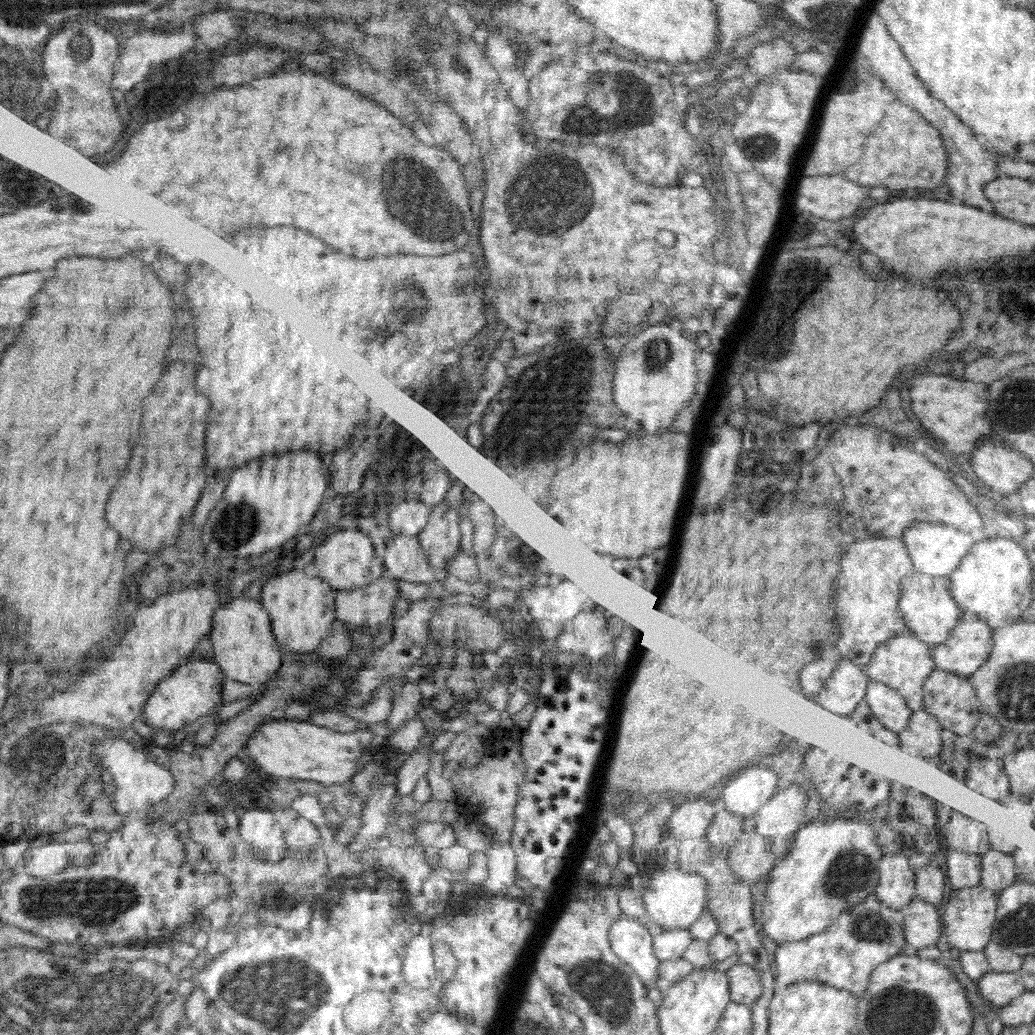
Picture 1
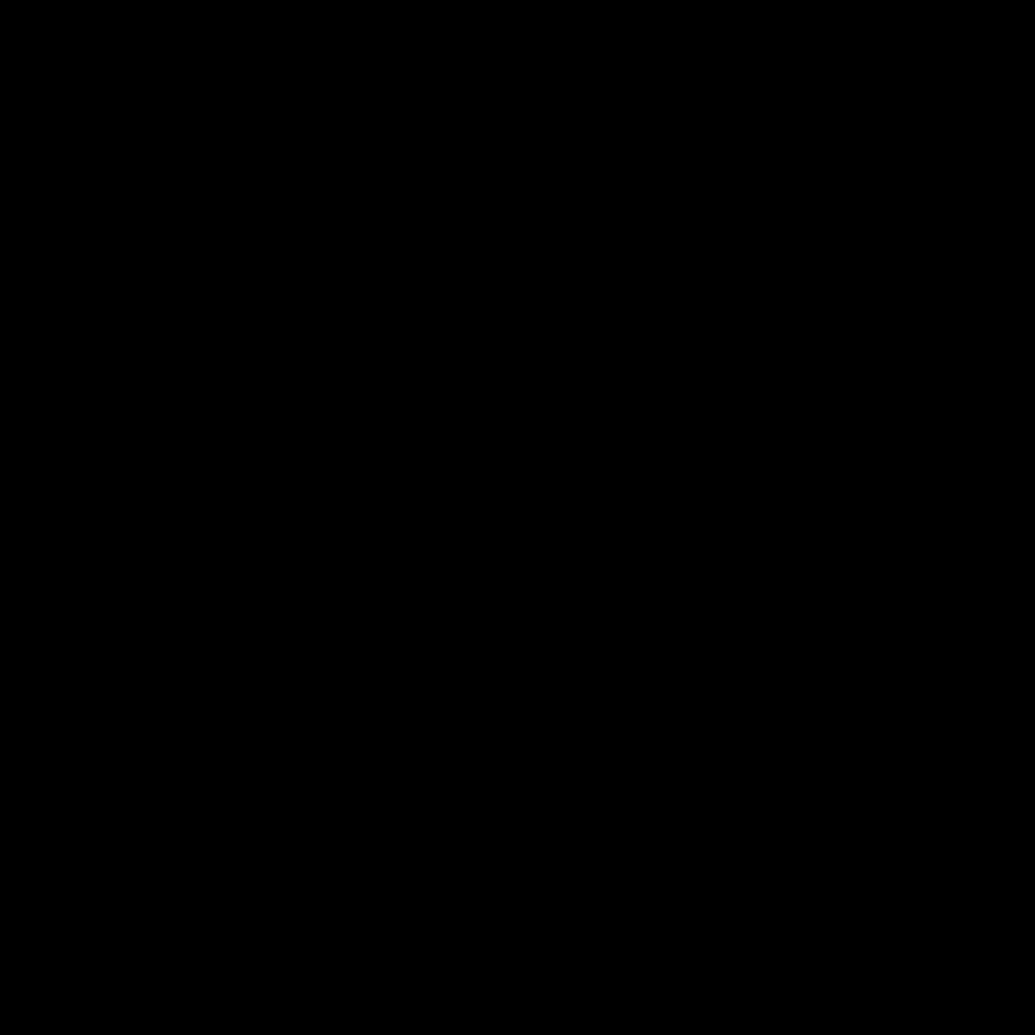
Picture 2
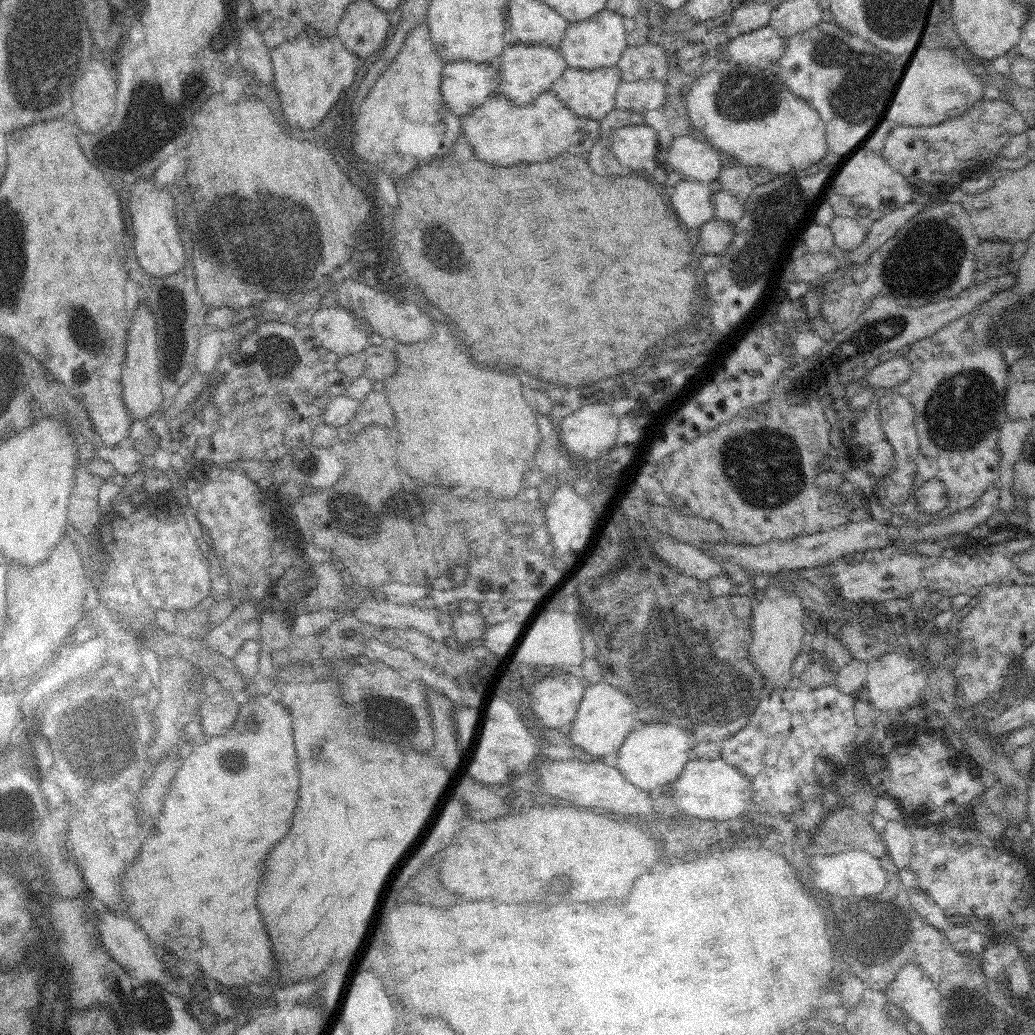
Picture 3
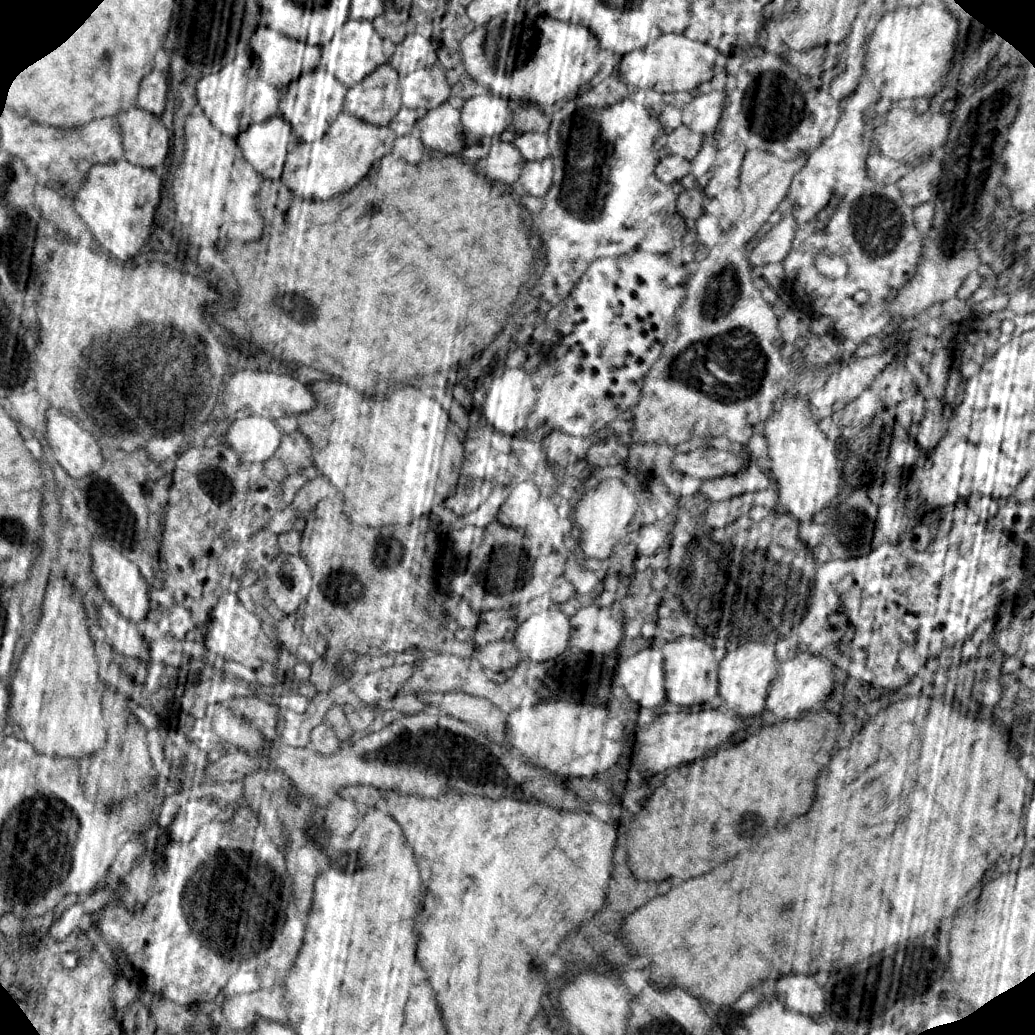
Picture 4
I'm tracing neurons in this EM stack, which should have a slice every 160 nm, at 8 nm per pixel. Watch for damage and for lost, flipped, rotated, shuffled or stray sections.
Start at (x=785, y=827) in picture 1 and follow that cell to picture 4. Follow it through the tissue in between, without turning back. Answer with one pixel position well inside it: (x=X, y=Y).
(x=487, y=115)

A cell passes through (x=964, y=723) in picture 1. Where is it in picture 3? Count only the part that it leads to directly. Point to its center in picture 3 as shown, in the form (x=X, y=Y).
(x=589, y=43)

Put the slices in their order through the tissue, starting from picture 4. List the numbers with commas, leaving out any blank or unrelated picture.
4, 3, 1

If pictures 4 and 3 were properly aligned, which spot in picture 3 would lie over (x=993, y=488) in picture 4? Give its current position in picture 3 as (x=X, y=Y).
(x=951, y=702)

